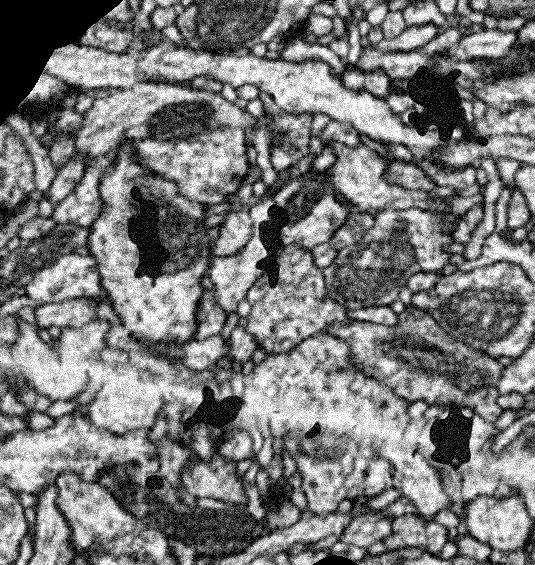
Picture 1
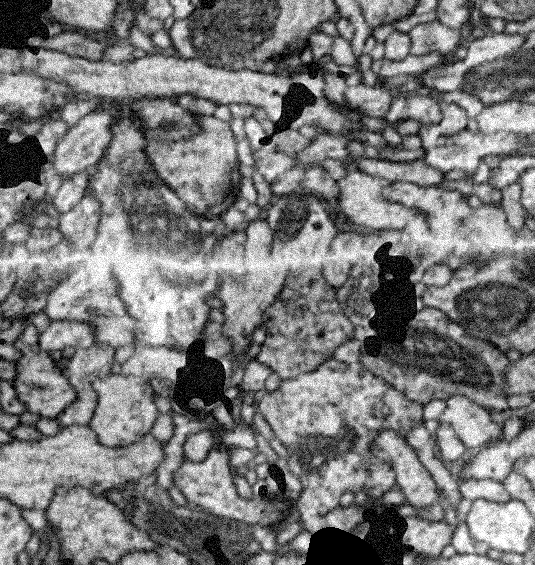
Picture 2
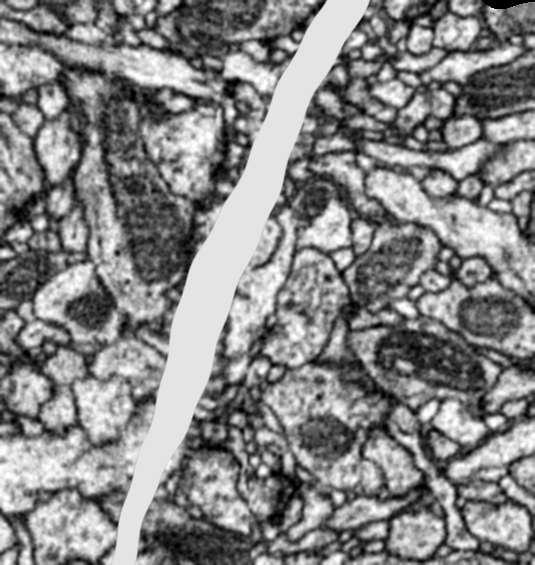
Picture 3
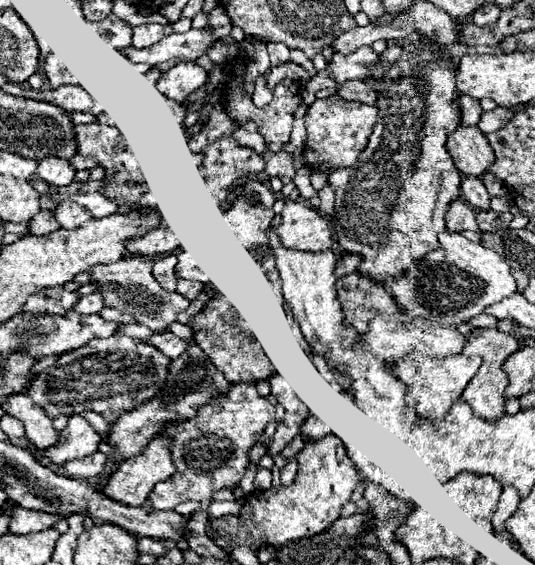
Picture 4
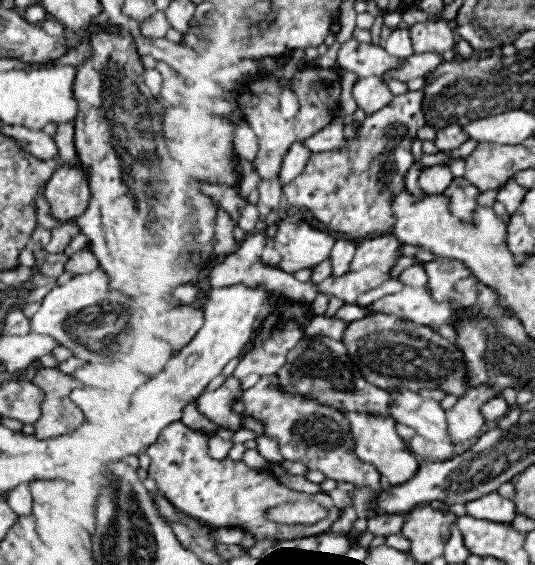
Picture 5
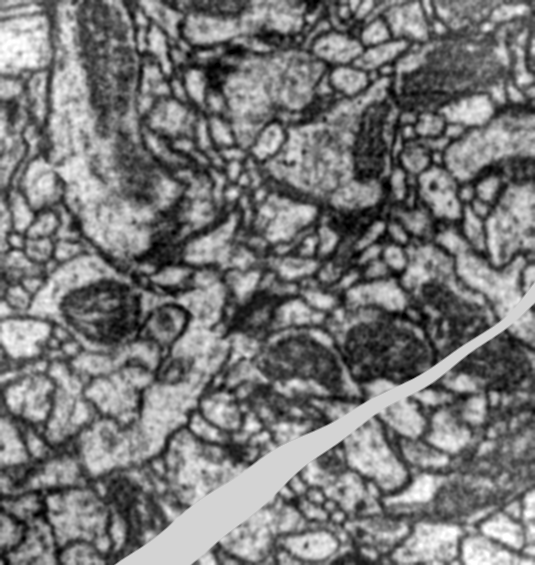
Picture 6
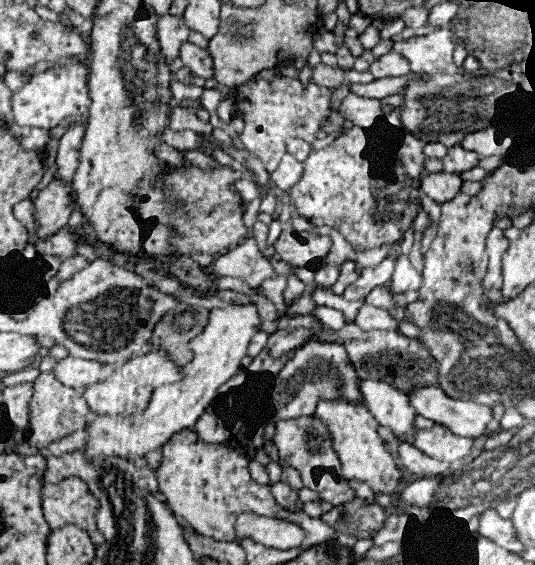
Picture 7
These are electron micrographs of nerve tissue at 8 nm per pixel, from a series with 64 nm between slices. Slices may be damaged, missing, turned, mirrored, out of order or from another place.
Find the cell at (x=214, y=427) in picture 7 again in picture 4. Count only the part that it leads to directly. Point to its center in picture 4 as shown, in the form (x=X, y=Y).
(x=317, y=427)

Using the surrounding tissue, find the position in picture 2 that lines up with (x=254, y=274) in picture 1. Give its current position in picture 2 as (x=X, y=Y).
(x=267, y=292)

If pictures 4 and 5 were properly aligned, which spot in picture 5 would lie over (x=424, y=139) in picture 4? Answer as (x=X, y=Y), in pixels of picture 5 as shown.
(x=119, y=171)

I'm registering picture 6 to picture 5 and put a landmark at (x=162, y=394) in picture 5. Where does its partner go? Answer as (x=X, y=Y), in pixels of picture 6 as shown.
(x=164, y=395)

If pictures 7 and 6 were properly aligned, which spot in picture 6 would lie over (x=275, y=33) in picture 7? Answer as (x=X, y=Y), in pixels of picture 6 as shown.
(x=259, y=2)

